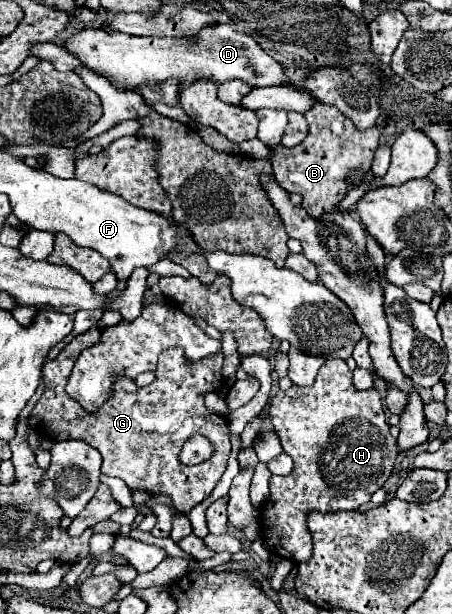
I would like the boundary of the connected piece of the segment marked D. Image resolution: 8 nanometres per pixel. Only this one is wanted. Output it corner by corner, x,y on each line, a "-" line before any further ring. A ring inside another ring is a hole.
215,25
215,31
203,31
199,39
159,39
159,37
133,37
127,33
107,33
103,29
85,29
75,33
65,47
75,51
79,59
99,75
107,77
119,89
141,89
143,83
157,85
169,77
177,77
181,85
191,85
195,79
211,77
217,83
243,79
253,87
269,87
287,83
289,77
281,65
275,63
253,37
237,33
231,25

